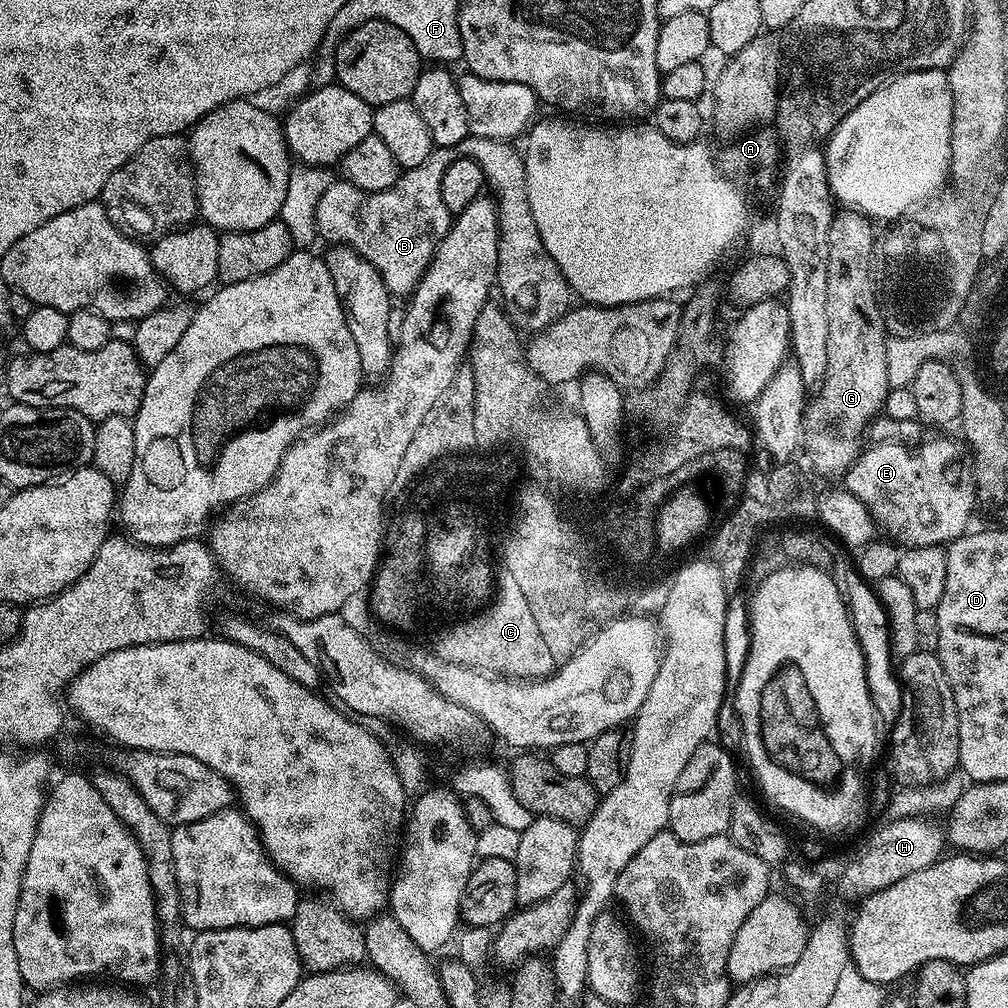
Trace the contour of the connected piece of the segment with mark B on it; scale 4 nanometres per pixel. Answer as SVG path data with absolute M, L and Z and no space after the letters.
M469 134L455 148L433 147L422 166L401 171L394 186L381 192L361 192L347 180L337 179L326 194L322 194L322 202L318 204L317 233L323 239L325 236L332 240L328 242L344 243L355 248L360 256L366 258L366 262L375 266L393 297L407 297L415 292L424 271L432 263L436 247L452 227L453 213L448 212L442 202L442 174L446 174L446 166L450 166L450 162L462 156L470 158L478 162L491 195L501 205L508 204L506 228L512 231L512 276L507 277L506 283L512 288L512 308L507 314L511 316L516 312L511 317L516 328L529 328L529 333L535 334L569 311L573 307L574 296L562 287L558 266L554 258L550 258L538 234L528 201L524 158L521 149L514 145L507 140Z

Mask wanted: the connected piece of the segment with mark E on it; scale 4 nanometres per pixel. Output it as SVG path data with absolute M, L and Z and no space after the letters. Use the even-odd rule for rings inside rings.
M931 440L913 449L873 443L865 447L850 469L851 492L898 535L920 536L915 538L915 546L930 546L935 532L963 533L969 527L972 504L977 503L972 469L959 446L952 440ZM916 495L920 500L912 500Z

